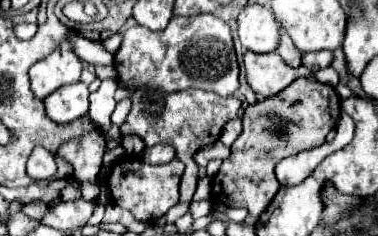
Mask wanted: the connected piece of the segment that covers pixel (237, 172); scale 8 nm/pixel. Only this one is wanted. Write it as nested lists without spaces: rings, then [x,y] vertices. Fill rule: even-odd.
[[[312,76],[298,78],[276,96],[248,106],[242,118],[244,130],[232,144],[230,158],[222,162],[216,174],[212,196],[234,208],[246,208],[248,214],[258,218],[280,188],[274,173],[276,164],[286,156],[320,146],[326,140],[326,134],[336,126],[338,116],[340,98],[328,96],[328,84],[320,84]],[[262,130],[274,130],[278,136],[262,138]]]

